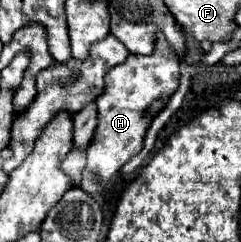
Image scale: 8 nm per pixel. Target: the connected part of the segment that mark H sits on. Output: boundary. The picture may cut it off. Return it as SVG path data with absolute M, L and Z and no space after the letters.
M157 35L155 49L151 55L129 55L125 63L113 67L107 73L103 95L99 103L99 125L95 129L95 139L87 149L87 167L83 169L81 189L85 193L99 193L103 185L133 157L141 151L147 129L153 117L149 117L149 107L155 101L169 101L169 97L179 87L179 63L175 49L167 43L165 35Z

